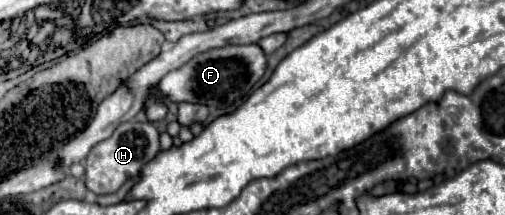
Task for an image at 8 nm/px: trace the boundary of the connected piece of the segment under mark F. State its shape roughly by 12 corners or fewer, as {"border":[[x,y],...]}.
{"border":[[258,43],[224,45],[166,73],[160,97],[230,113],[260,87]]}

